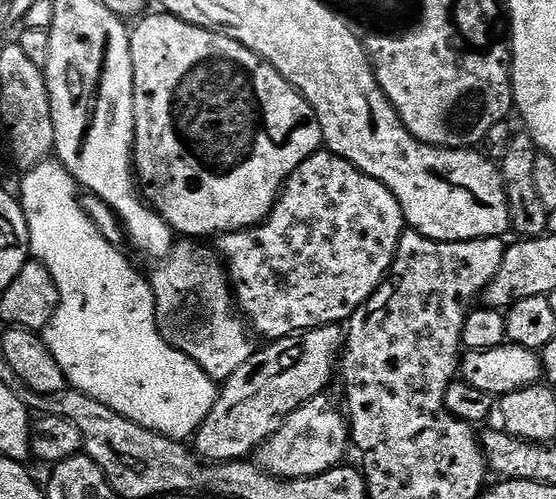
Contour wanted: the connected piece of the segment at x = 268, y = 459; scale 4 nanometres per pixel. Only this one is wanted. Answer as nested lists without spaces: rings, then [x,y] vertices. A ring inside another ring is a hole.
[[[324,394],[315,396],[311,401],[307,401],[287,421],[280,427],[269,440],[262,443],[255,452],[256,462],[265,471],[278,475],[280,479],[306,479],[312,475],[318,475],[324,471],[330,471],[331,468],[338,466],[345,455],[345,443],[350,442],[351,432],[347,426],[346,416],[332,403],[331,400],[325,399]]]

